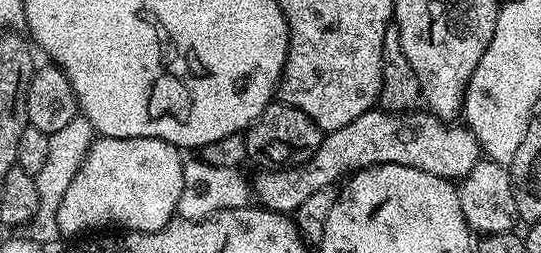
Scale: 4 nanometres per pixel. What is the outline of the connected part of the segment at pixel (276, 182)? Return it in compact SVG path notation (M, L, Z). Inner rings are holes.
M370 110L359 114L355 122L328 133L319 150L304 164L258 171L258 176L252 177L251 187L256 199L272 212L295 214L311 194L332 189L336 180L344 181L363 168L380 164L411 166L411 170L423 170L444 180L460 182L473 173L482 159L482 142L464 123L441 120L428 110Z

